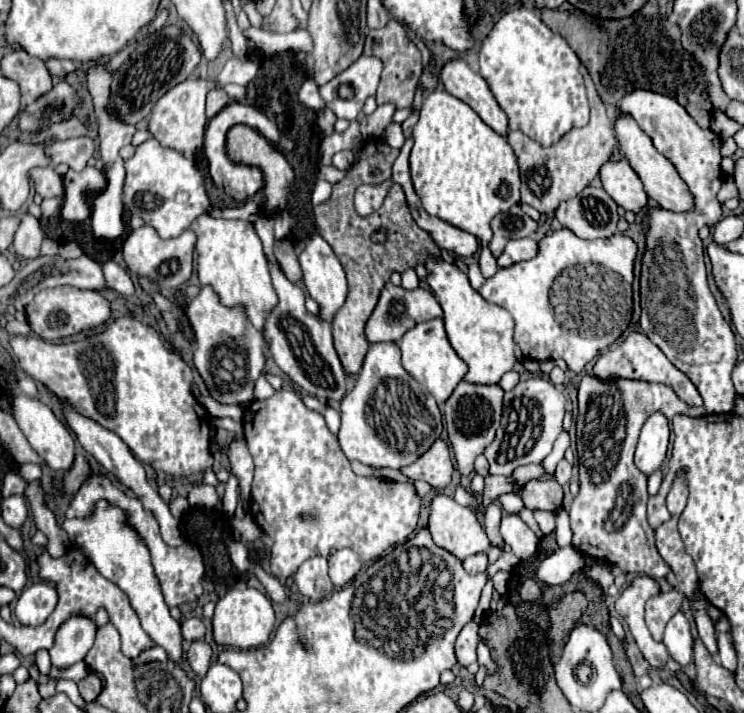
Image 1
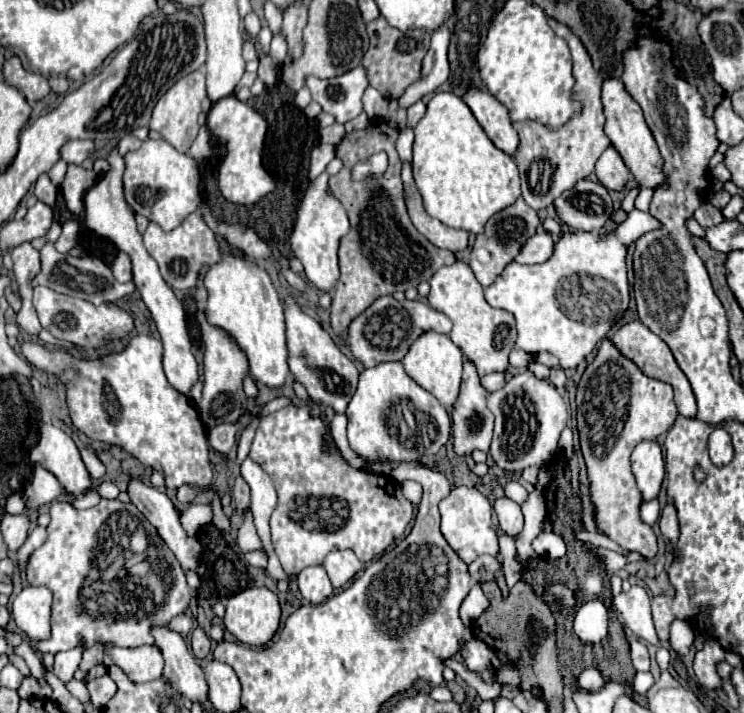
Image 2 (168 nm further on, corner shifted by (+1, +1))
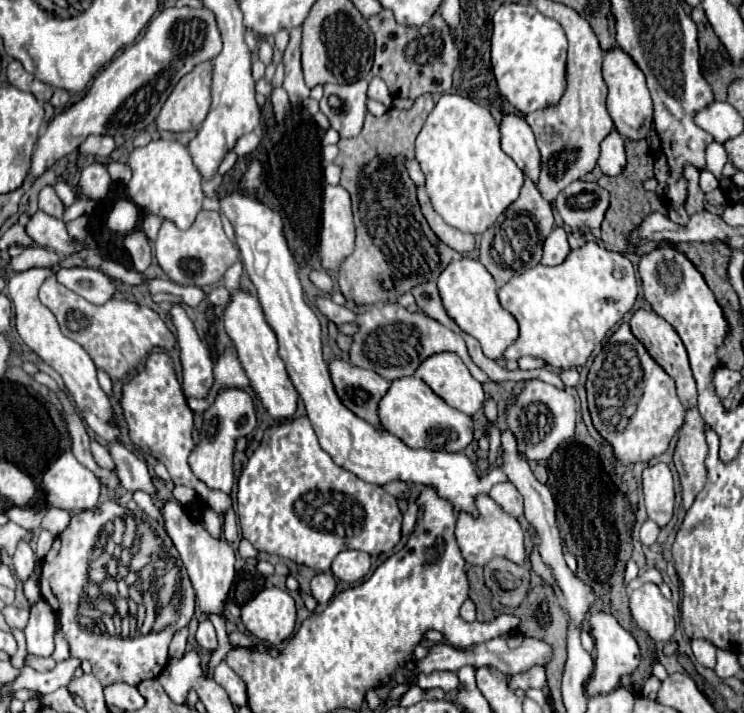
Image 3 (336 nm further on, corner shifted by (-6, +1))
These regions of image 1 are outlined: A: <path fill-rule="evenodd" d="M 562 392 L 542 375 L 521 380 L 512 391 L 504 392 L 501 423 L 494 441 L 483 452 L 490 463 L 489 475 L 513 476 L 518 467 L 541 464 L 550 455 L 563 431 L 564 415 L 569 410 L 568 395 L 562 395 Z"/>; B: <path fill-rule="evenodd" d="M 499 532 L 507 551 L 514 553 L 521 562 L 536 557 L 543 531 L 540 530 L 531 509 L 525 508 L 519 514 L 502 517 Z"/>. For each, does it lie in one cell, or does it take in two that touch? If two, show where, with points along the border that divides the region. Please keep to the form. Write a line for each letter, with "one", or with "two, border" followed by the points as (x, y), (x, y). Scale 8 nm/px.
A: one
B: two, border (519, 513), (519, 517), (539, 539)

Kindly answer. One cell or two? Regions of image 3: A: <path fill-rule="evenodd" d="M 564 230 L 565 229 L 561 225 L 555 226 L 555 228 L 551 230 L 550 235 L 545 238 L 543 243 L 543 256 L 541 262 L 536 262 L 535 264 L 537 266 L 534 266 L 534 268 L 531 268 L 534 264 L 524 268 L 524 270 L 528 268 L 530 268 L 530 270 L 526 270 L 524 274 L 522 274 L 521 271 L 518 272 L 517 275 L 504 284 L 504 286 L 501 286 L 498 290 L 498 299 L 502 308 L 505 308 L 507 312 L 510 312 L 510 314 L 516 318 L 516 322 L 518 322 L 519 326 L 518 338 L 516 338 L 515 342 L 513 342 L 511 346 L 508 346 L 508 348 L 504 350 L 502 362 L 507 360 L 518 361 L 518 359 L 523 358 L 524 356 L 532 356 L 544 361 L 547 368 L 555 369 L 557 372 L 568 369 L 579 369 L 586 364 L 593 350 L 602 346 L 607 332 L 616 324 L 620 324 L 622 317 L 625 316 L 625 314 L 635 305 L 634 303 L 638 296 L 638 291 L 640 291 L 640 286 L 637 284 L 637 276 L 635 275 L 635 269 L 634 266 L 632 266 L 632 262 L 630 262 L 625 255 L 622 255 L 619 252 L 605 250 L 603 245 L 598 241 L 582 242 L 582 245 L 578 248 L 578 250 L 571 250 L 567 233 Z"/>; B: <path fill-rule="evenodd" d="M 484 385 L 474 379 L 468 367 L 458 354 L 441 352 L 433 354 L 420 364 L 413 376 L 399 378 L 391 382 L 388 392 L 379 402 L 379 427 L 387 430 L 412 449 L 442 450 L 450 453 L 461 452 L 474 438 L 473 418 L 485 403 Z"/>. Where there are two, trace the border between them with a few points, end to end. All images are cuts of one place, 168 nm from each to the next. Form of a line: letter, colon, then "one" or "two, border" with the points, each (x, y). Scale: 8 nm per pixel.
A: two, border (571, 250), (557, 265), (545, 265), (539, 262)
B: two, border (413, 376), (421, 379), (449, 405), (470, 416)

